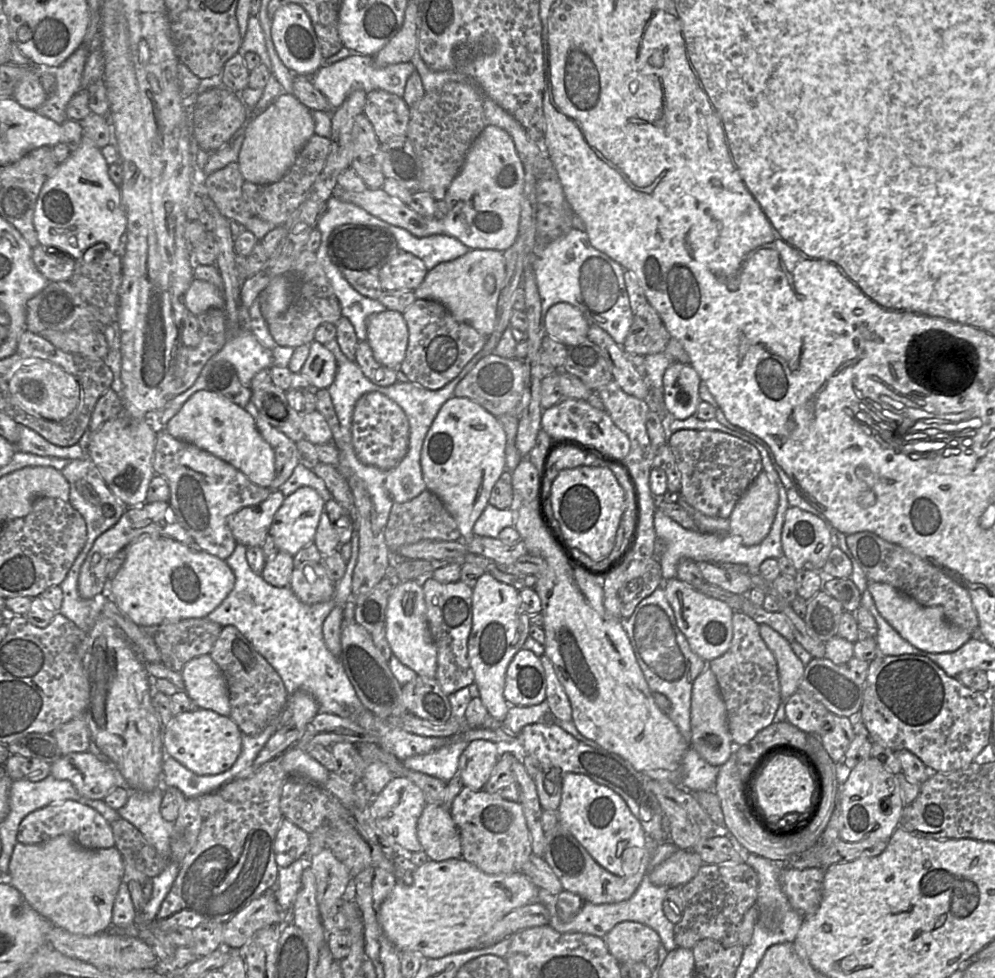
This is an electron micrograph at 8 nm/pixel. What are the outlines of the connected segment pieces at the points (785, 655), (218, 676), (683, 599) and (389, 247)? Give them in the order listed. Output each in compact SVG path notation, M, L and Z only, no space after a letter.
M767 624L759 625L760 636L777 662L782 700L787 700L798 689L805 665L794 653L791 643Z
M209 654L189 660L180 673L184 681L184 691L199 708L230 716L225 677Z
M678 578L664 582L666 598L674 612L676 624L685 636L691 650L709 662L723 655L733 637L732 616L734 610L725 602L709 597Z
M343 224L333 229L328 238L328 254L349 284L360 294L379 300L384 289L379 273L400 251L392 232L386 228L362 224Z

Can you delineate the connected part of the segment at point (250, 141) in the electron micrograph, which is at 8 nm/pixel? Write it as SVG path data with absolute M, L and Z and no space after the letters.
M281 93L246 129L237 161L244 179L257 184L279 181L314 134L312 110L301 103L294 94Z

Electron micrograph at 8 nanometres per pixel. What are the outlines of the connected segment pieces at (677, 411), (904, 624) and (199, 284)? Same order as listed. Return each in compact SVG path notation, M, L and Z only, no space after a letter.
M673 362L663 376L664 401L672 417L686 419L695 415L701 401L699 374L690 364Z
M868 582L867 588L880 615L914 647L931 653L953 652L964 645L972 635L952 625L941 607L925 607L889 584Z
M194 279L185 296L186 307L192 314L198 316L212 309L224 309L225 300L220 290L213 284Z

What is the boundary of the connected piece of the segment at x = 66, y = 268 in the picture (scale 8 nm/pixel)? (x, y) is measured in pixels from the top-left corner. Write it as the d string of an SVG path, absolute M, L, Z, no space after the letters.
M40 244L32 249L32 259L37 270L49 282L69 281L76 263L68 253L44 248Z

